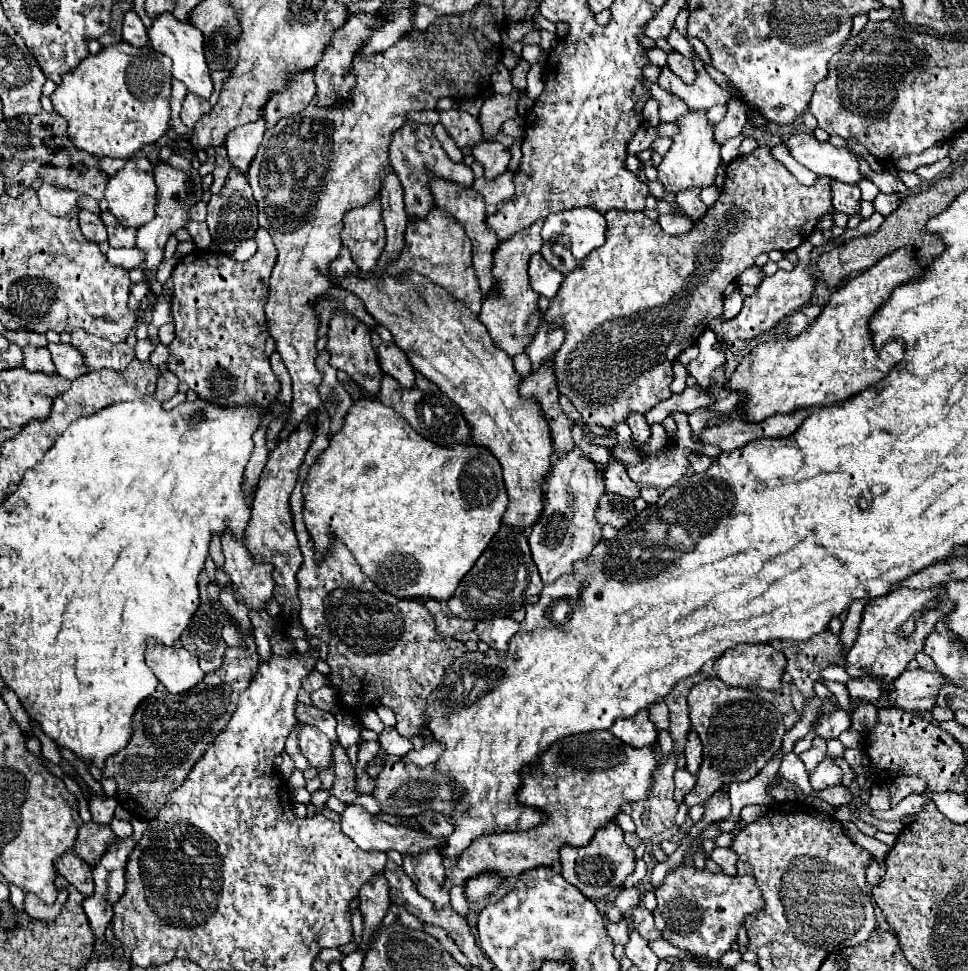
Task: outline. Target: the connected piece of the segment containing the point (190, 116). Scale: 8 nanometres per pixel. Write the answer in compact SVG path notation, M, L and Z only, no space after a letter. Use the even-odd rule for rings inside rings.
M186 94L184 102L182 102L182 112L180 112L180 120L182 124L188 128L188 132L192 132L192 126L204 116L208 114L208 110L212 110L212 106L208 104L208 100L198 98L194 94Z

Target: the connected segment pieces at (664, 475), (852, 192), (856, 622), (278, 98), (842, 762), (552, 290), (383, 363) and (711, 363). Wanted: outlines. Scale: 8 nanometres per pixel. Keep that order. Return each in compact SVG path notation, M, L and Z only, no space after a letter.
M654 424L650 430L652 430L652 438L640 450L644 462L636 466L626 466L626 470L636 484L668 488L686 474L688 470L686 456L690 454L690 450L678 448L666 436L666 430L662 428L662 424Z
M830 182L832 188L832 204L836 212L844 214L854 214L860 210L860 188L858 186L848 186L846 182Z
M866 599L854 600L848 609L847 619L843 622L842 631L839 637L844 648L842 654L848 653L853 646L854 640L857 638L863 609L867 602L868 600Z
M302 70L300 74L290 74L284 90L280 94L272 94L268 104L264 106L266 126L272 128L280 118L302 112L312 102L314 96L316 96L316 84L314 84L312 70Z
M832 758L832 759L842 769L843 772L842 784L845 786L849 786L855 778L855 773L852 771L851 767L844 758Z
M534 254L530 258L528 274L530 274L530 284L532 284L534 292L548 298L548 300L556 296L562 280L564 280L564 274L560 274L554 266L544 262L542 254Z
M382 342L378 348L378 362L384 374L394 376L402 386L416 386L416 370L408 364L406 354L394 342Z
M706 330L706 332L700 336L700 340L696 342L696 346L700 348L698 358L692 360L692 362L688 364L688 368L686 368L688 374L696 378L696 384L698 384L700 388L704 388L704 390L710 386L710 376L712 376L712 372L726 362L724 352L718 350L718 348L714 348L716 342L718 342L716 334L714 334L712 330Z

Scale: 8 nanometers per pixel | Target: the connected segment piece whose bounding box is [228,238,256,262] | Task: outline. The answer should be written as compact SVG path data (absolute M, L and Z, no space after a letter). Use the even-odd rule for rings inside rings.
M250 238L250 240L240 242L240 246L236 246L236 250L232 254L228 254L228 256L244 262L254 256L254 252L256 252L256 242Z

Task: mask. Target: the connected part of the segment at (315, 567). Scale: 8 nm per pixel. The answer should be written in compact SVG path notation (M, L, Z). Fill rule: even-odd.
M300 482L290 496L290 506L304 556L298 572L298 598L302 602L300 622L306 628L308 638L320 638L328 644L326 662L330 674L326 680L330 688L336 690L338 702L350 706L354 716L358 716L360 706L388 706L396 714L395 727L401 729L401 736L423 736L422 726L426 726L422 718L424 702L440 684L448 662L466 652L464 642L440 636L434 618L424 604L400 600L382 592L362 574L358 562L342 542L336 542L332 554L322 562L312 560L314 542L302 520Z

